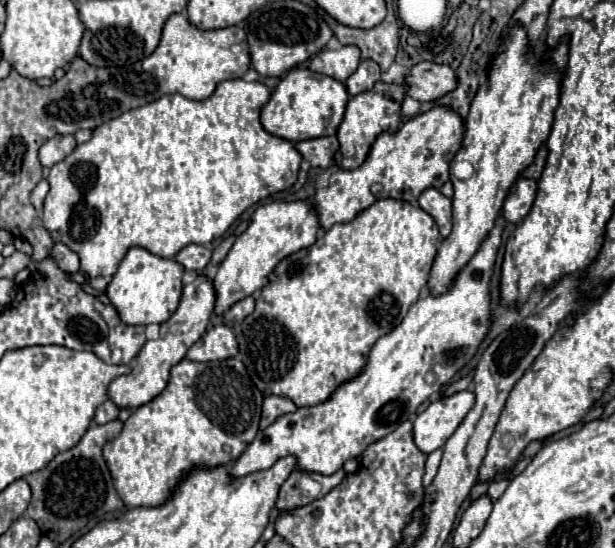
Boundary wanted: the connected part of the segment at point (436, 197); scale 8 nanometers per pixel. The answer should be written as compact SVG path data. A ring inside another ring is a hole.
M426 188L420 198L420 208L426 210L438 224L440 236L446 238L452 232L452 202L436 188Z

